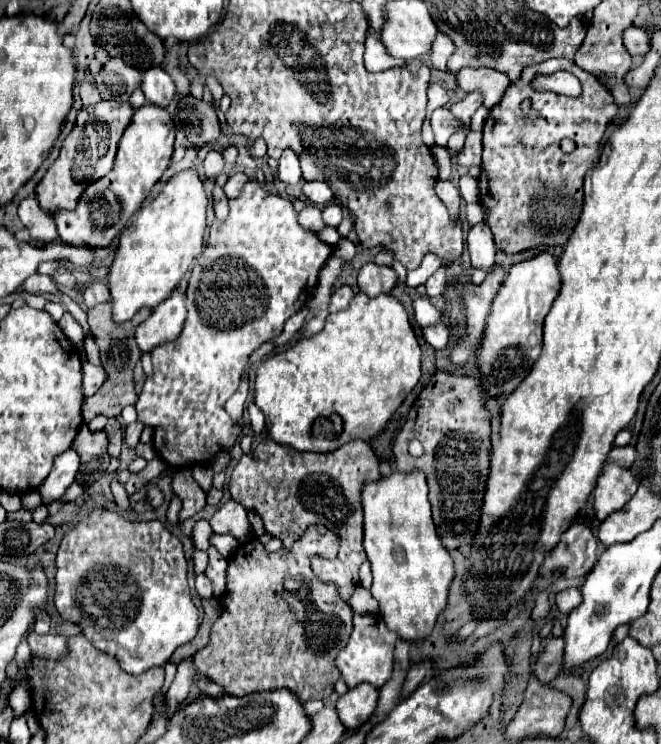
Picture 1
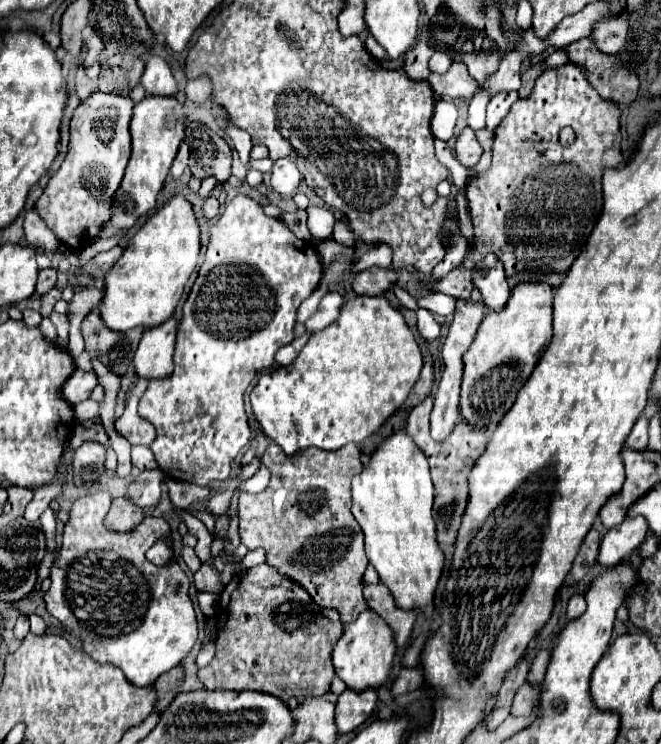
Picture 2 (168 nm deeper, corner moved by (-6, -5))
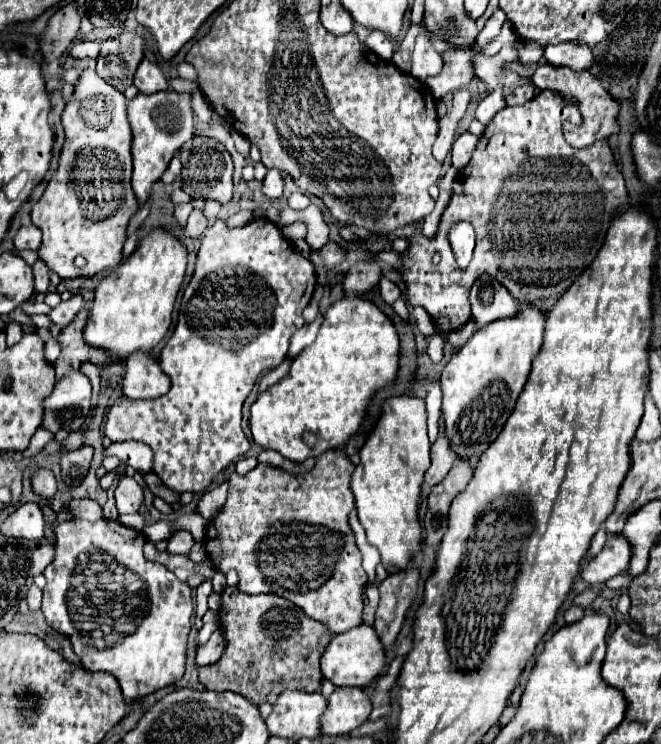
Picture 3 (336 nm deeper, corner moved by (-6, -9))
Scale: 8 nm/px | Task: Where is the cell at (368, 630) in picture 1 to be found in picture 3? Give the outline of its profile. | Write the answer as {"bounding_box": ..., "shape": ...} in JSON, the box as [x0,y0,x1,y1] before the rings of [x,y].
{"bounding_box":[320,625,384,687],"shape":[[[358,625],[344,633],[332,637],[330,645],[324,649],[320,657],[322,677],[332,681],[336,687],[368,687],[384,667],[384,647],[370,625]]]}

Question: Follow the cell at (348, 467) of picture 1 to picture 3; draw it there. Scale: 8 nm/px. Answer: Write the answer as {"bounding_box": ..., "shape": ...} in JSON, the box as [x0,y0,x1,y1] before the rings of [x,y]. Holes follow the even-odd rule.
{"bounding_box":[204,451,368,633],"shape":[[[326,451],[322,453],[318,459],[316,459],[316,465],[312,471],[304,473],[304,475],[292,475],[292,473],[286,473],[282,469],[276,469],[276,467],[270,467],[270,465],[264,465],[264,463],[258,463],[248,475],[240,477],[238,473],[232,473],[228,477],[228,499],[226,499],[226,505],[222,507],[222,511],[216,515],[216,521],[210,519],[208,521],[208,527],[206,527],[206,539],[204,539],[204,547],[206,547],[206,553],[210,557],[210,561],[214,563],[216,571],[220,573],[228,573],[230,569],[234,569],[238,573],[238,583],[236,587],[240,591],[246,591],[246,593],[274,593],[278,597],[284,597],[288,601],[292,601],[294,605],[298,605],[310,619],[314,621],[320,621],[322,625],[326,625],[326,629],[330,633],[344,633],[346,629],[352,629],[356,625],[362,623],[362,609],[364,609],[364,589],[366,589],[366,583],[368,583],[368,575],[366,571],[362,569],[362,555],[356,547],[356,541],[354,541],[354,533],[348,525],[348,513],[352,511],[354,507],[354,495],[350,491],[350,477],[352,477],[352,471],[354,471],[354,465],[350,463],[350,459],[340,453],[340,451]],[[302,525],[310,527],[312,531],[302,531]]]}

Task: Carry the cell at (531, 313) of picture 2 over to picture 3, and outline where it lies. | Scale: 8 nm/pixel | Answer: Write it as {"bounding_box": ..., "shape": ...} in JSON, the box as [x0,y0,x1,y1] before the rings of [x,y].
{"bounding_box":[440,305,546,459],"shape":[[[532,305],[524,307],[518,313],[518,317],[514,317],[514,319],[498,319],[498,321],[478,329],[468,339],[468,343],[442,369],[440,389],[442,389],[444,429],[446,429],[446,437],[450,439],[450,447],[454,449],[454,453],[460,459],[476,459],[500,435],[500,431],[502,431],[506,419],[510,417],[514,403],[516,403],[516,399],[518,399],[518,395],[528,379],[530,365],[542,347],[544,321],[546,321],[544,313]]]}

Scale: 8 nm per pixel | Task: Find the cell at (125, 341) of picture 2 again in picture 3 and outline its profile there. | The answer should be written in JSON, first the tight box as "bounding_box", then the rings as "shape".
{"bounding_box":[56,309,110,369],"shape":[[[82,309],[70,325],[60,329],[58,343],[62,347],[62,353],[60,353],[56,363],[68,363],[68,365],[74,365],[78,369],[86,361],[94,363],[94,365],[98,365],[98,363],[102,365],[104,361],[110,359],[110,355],[104,349],[96,349],[96,347],[90,347],[84,343],[82,329],[86,325],[86,317],[88,317],[88,311]]]}

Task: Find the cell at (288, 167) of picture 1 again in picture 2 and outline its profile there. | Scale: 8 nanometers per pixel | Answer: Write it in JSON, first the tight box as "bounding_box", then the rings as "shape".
{"bounding_box":[272,159,302,197],"shape":[[[278,159],[272,169],[272,189],[284,197],[296,195],[302,175],[290,159]]]}

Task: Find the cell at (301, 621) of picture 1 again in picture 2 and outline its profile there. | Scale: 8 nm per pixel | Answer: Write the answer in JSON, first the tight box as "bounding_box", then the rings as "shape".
{"bounding_box":[198,563,344,703],"shape":[[[268,563],[264,565],[258,565],[258,567],[252,567],[252,569],[246,569],[242,577],[234,577],[226,587],[224,591],[220,593],[220,599],[216,603],[216,617],[218,617],[218,627],[220,627],[220,633],[218,633],[218,639],[216,639],[216,655],[214,659],[202,667],[198,671],[198,679],[204,683],[206,689],[214,691],[214,689],[228,689],[228,691],[244,691],[244,689],[250,689],[250,691],[260,691],[260,693],[270,693],[270,695],[276,695],[280,697],[282,701],[290,701],[290,699],[296,699],[298,703],[302,703],[302,699],[308,699],[308,697],[322,697],[326,693],[330,693],[330,683],[334,679],[334,667],[332,667],[332,659],[330,659],[330,651],[334,647],[334,643],[342,637],[342,631],[344,631],[344,623],[338,615],[338,611],[334,609],[322,609],[314,603],[314,599],[310,599],[310,595],[304,591],[302,585],[298,585],[296,581],[292,581],[290,577],[286,575],[280,575],[276,567],[270,567]]]}

